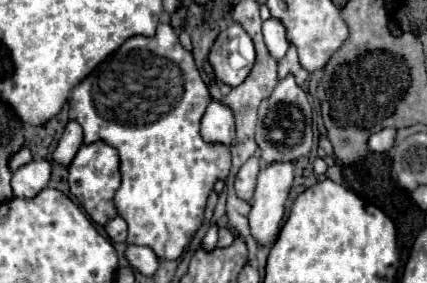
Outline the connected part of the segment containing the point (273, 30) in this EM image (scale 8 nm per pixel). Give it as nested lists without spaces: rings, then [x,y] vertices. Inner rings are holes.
[[[269,18],[267,22],[263,22],[263,38],[275,60],[281,60],[287,54],[289,42],[285,38],[285,26],[279,20]]]

